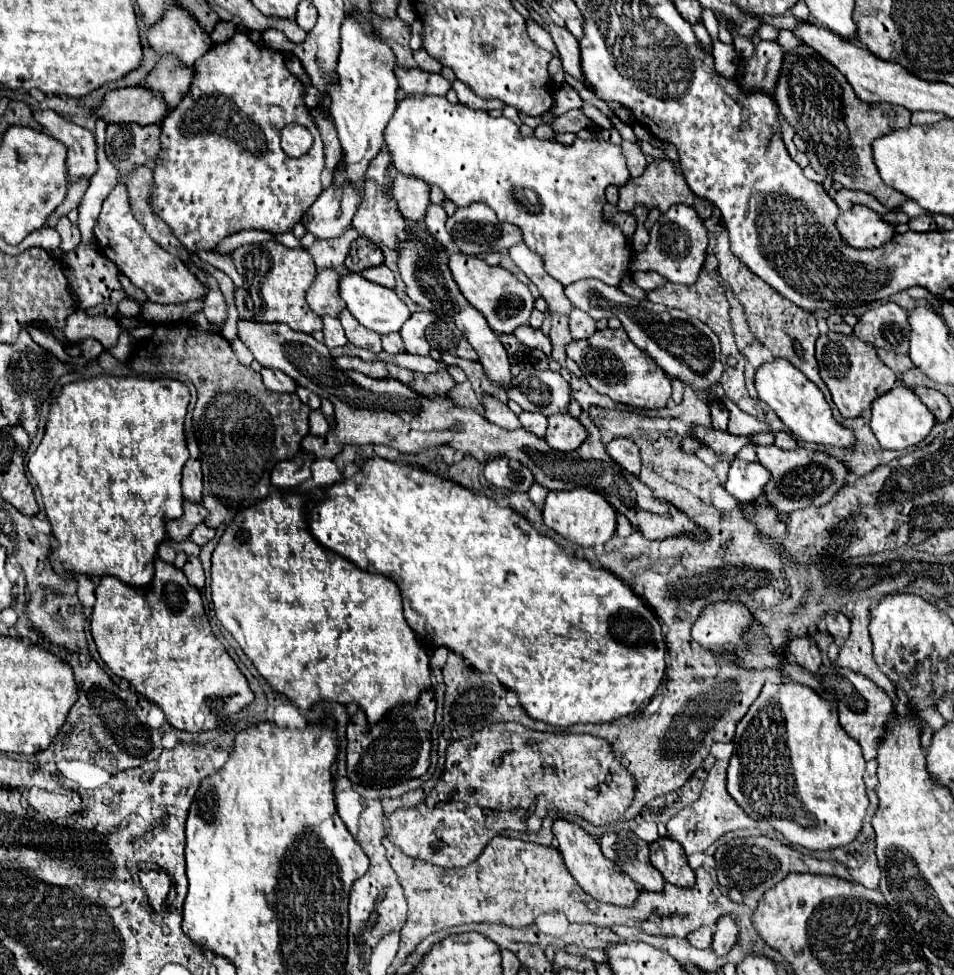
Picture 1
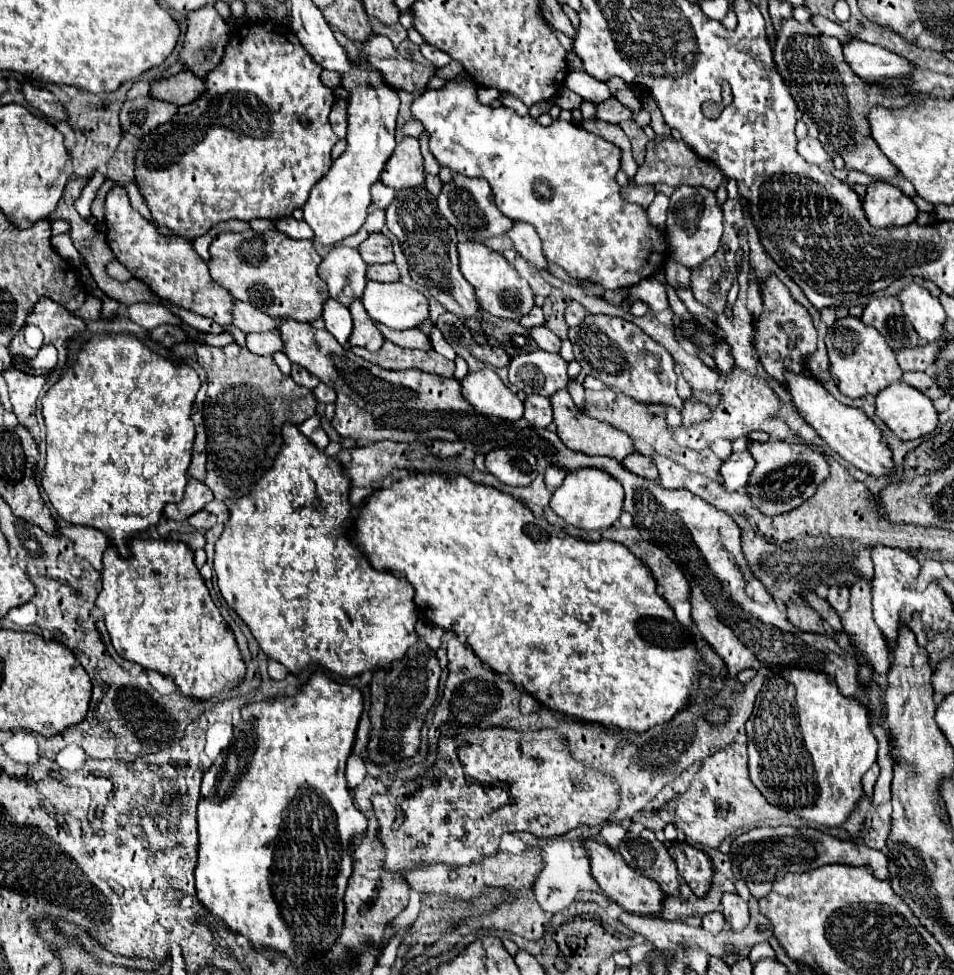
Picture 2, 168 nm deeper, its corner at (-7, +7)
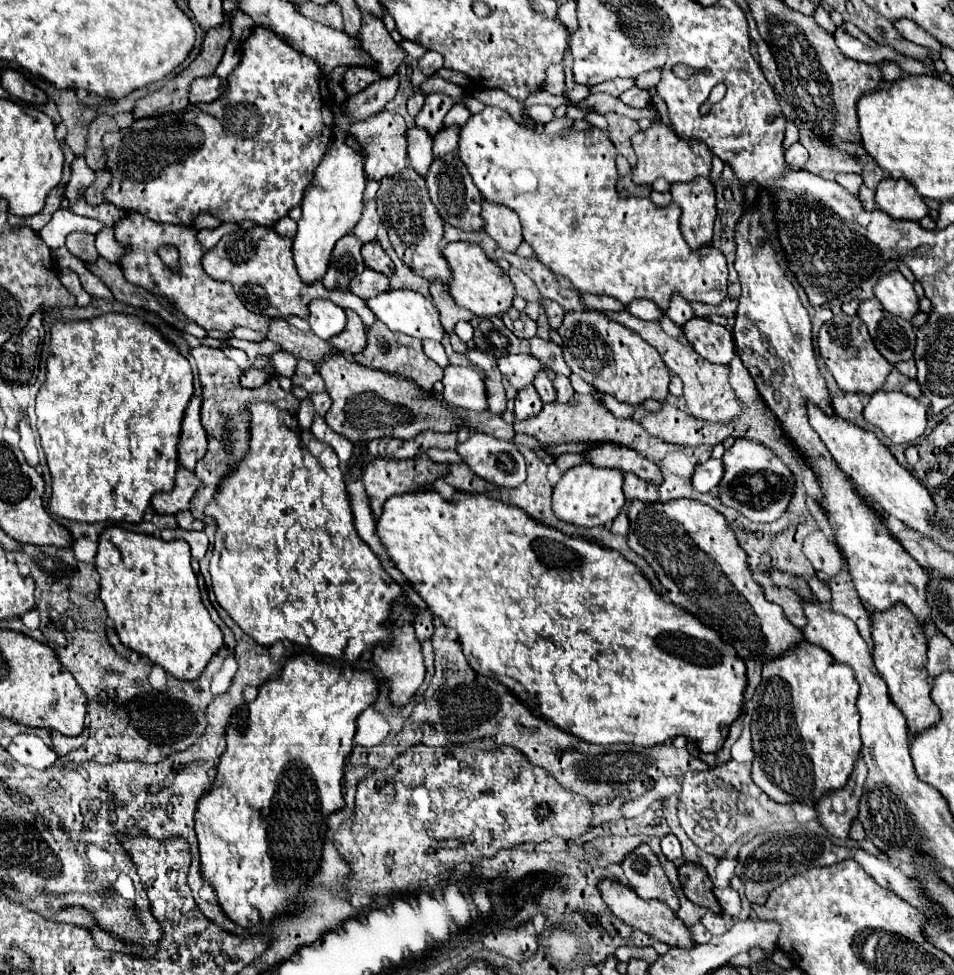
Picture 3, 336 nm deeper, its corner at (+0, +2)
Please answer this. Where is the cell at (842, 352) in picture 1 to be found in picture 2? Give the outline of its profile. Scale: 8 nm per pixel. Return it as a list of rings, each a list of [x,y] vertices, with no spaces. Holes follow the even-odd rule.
[[[847,316],[843,320],[837,320],[829,328],[825,344],[829,352],[831,376],[843,396],[863,398],[867,394],[877,394],[903,376],[903,370],[899,370],[899,364],[895,360],[895,352],[887,346],[883,336],[873,326],[863,326],[859,318]]]

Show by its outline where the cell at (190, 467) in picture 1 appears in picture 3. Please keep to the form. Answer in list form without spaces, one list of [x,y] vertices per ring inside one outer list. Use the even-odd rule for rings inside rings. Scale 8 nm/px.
[[[194,395],[184,411],[182,431],[178,441],[178,461],[182,467],[188,467],[190,471],[204,457],[208,449],[208,435],[200,421],[200,409],[202,409],[202,397]]]

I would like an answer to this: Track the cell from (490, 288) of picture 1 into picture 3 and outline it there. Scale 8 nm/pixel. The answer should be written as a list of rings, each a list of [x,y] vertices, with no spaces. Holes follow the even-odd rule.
[[[462,241],[448,243],[448,245],[444,245],[442,253],[450,265],[450,271],[452,271],[452,279],[446,289],[452,295],[452,299],[456,301],[456,305],[470,309],[478,317],[480,315],[492,317],[492,315],[504,313],[506,307],[512,305],[516,291],[514,291],[514,285],[512,285],[508,273],[502,271],[494,261],[490,261],[478,245],[462,243]]]

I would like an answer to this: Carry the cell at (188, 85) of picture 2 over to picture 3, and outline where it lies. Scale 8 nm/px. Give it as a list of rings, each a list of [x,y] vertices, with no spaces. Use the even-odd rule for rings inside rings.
[[[218,75],[212,77],[200,77],[196,79],[196,83],[192,83],[192,91],[190,91],[190,103],[212,103],[220,97],[222,93],[222,79]]]

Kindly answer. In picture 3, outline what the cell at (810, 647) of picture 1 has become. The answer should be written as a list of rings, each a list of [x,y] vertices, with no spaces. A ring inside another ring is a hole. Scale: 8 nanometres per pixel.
[[[772,587],[772,589],[764,589],[764,593],[766,593],[768,601],[774,601],[774,603],[778,603],[782,607],[784,617],[792,625],[796,625],[798,629],[804,627],[806,617],[802,615],[804,611],[802,611],[802,605],[800,605],[800,597],[792,589],[788,589],[788,587]]]

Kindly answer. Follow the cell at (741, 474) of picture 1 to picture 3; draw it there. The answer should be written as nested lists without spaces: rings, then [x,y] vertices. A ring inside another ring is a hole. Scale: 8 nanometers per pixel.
[[[708,459],[706,463],[696,465],[692,475],[692,487],[700,493],[708,493],[710,489],[716,489],[716,483],[720,483],[722,473],[724,473],[724,467],[720,459]]]

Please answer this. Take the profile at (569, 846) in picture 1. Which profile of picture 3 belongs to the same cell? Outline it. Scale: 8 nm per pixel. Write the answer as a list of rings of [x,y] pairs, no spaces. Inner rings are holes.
[[[604,879],[600,883],[600,891],[602,891],[602,897],[608,903],[610,911],[618,919],[622,919],[624,923],[628,923],[630,927],[640,929],[640,931],[656,937],[658,941],[662,941],[662,943],[666,943],[670,947],[680,947],[680,949],[692,949],[694,947],[690,929],[670,911],[670,907],[664,907],[664,903],[660,903],[660,901],[644,901],[632,889],[626,889],[624,885],[620,885],[616,881],[610,881],[610,879]]]

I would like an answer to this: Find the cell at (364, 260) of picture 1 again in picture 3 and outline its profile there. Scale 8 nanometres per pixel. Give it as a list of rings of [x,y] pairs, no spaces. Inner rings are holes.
[[[378,241],[364,243],[364,261],[366,261],[368,269],[374,269],[386,277],[390,277],[394,273],[394,263],[386,255],[386,251],[380,247]]]

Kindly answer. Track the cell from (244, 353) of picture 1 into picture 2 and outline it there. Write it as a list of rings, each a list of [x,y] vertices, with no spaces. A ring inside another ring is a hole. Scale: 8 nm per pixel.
[[[251,332],[247,334],[247,350],[253,354],[273,354],[281,350],[281,338],[277,332]]]

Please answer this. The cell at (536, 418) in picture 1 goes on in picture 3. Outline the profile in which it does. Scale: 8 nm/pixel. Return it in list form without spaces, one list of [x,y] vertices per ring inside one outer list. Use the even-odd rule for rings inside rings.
[[[532,385],[520,389],[516,393],[516,419],[522,421],[522,419],[528,419],[528,415],[536,415],[536,411],[540,411],[542,407],[542,401],[540,401],[540,395],[536,395],[536,389]]]

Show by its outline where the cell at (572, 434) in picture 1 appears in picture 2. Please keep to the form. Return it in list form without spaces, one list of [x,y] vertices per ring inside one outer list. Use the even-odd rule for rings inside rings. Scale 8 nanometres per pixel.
[[[561,390],[559,394],[555,394],[551,398],[551,404],[553,404],[553,414],[555,414],[553,422],[557,426],[557,436],[563,440],[563,444],[567,448],[585,452],[589,456],[611,456],[615,460],[623,460],[627,454],[635,452],[633,442],[625,432],[621,432],[621,430],[617,430],[617,428],[613,428],[613,426],[605,424],[605,422],[599,422],[595,418],[589,418],[583,412],[579,412],[575,408],[575,404],[573,404],[573,400],[571,400],[567,390]]]

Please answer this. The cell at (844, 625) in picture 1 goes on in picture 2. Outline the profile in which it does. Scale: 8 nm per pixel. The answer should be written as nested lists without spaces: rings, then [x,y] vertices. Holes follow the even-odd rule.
[[[831,586],[827,602],[835,608],[835,612],[841,616],[849,610],[849,588],[847,586]]]

